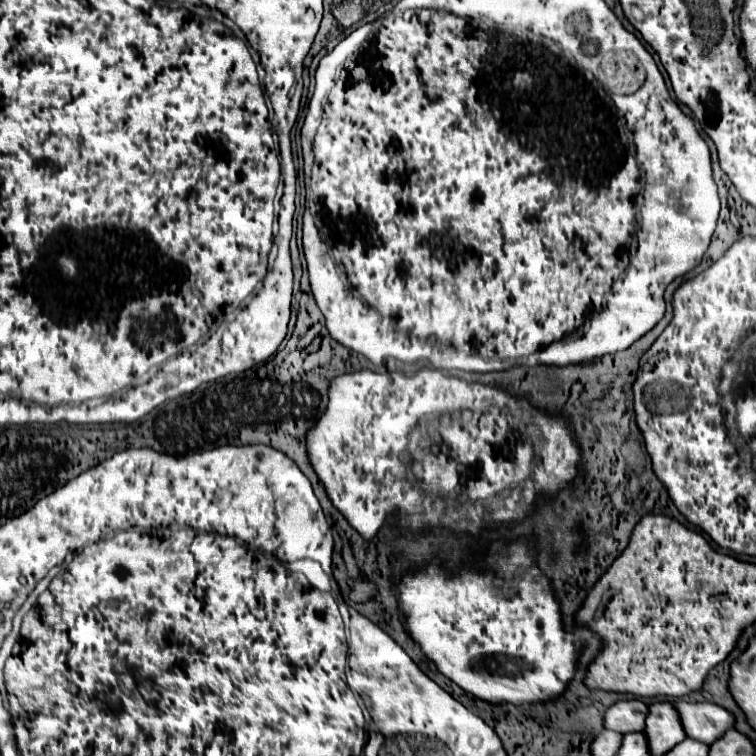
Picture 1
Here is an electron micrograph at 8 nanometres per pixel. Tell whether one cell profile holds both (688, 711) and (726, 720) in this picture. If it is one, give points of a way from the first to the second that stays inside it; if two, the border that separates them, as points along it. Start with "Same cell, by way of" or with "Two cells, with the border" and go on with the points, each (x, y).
Same cell, by way of (709, 712)

